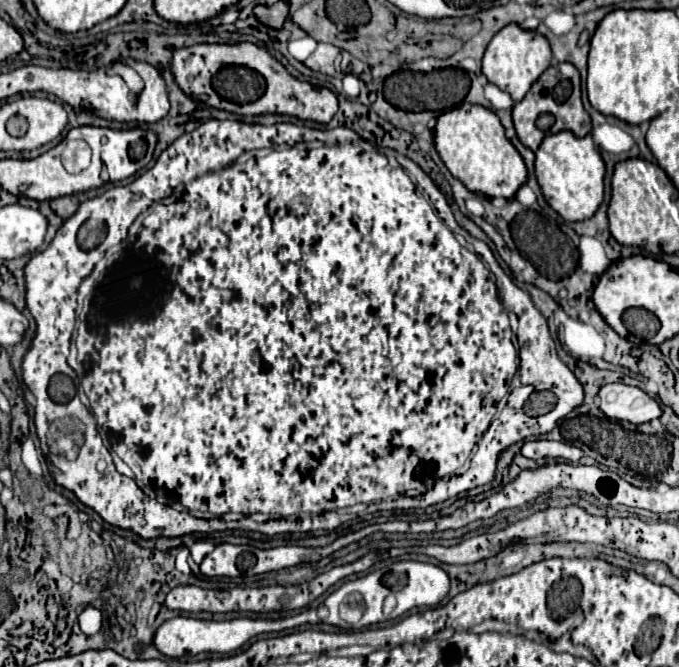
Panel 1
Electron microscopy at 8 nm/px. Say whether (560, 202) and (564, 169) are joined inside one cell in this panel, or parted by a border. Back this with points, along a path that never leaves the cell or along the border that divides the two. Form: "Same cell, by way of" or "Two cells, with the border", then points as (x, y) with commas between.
Same cell, by way of (562, 185)

